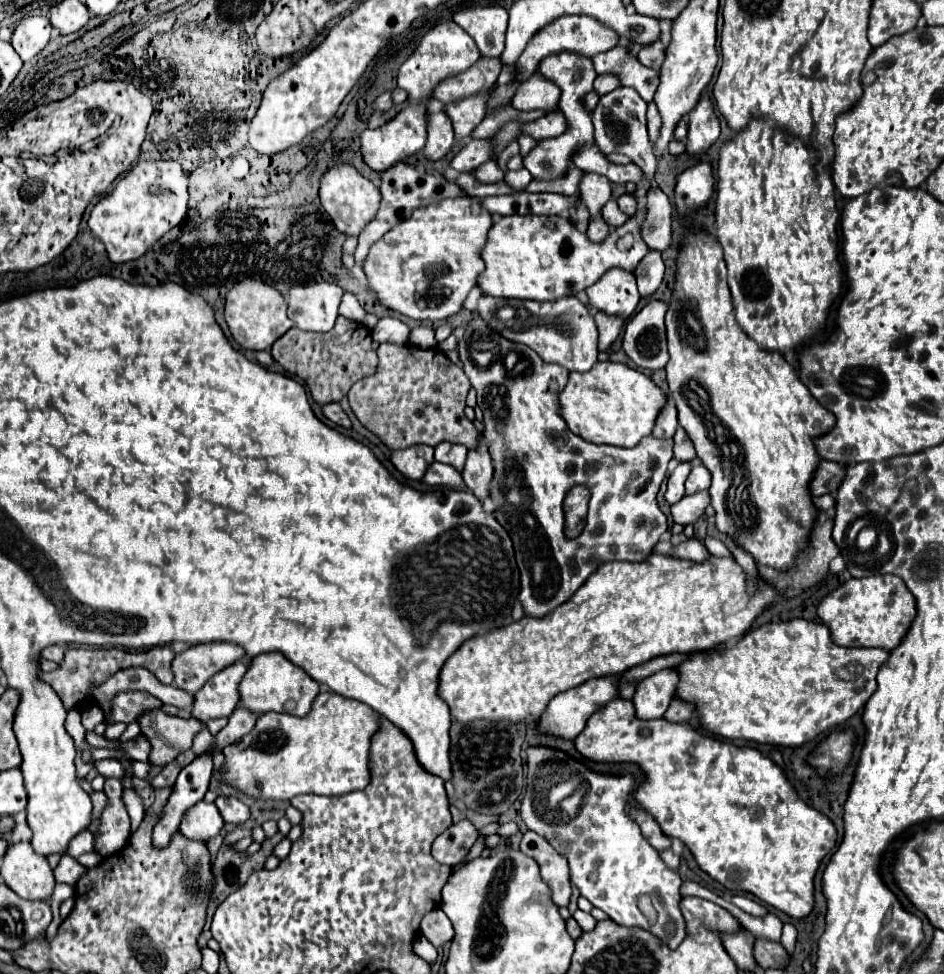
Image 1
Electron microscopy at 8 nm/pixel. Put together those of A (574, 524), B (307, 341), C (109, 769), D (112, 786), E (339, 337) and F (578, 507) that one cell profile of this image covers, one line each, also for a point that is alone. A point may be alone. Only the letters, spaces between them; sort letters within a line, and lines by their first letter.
A F
B E
C
D

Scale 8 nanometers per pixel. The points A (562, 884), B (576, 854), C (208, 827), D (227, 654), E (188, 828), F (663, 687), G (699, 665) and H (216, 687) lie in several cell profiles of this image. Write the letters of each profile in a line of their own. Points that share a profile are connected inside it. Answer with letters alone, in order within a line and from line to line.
A
B
C E
D
F
G
H

